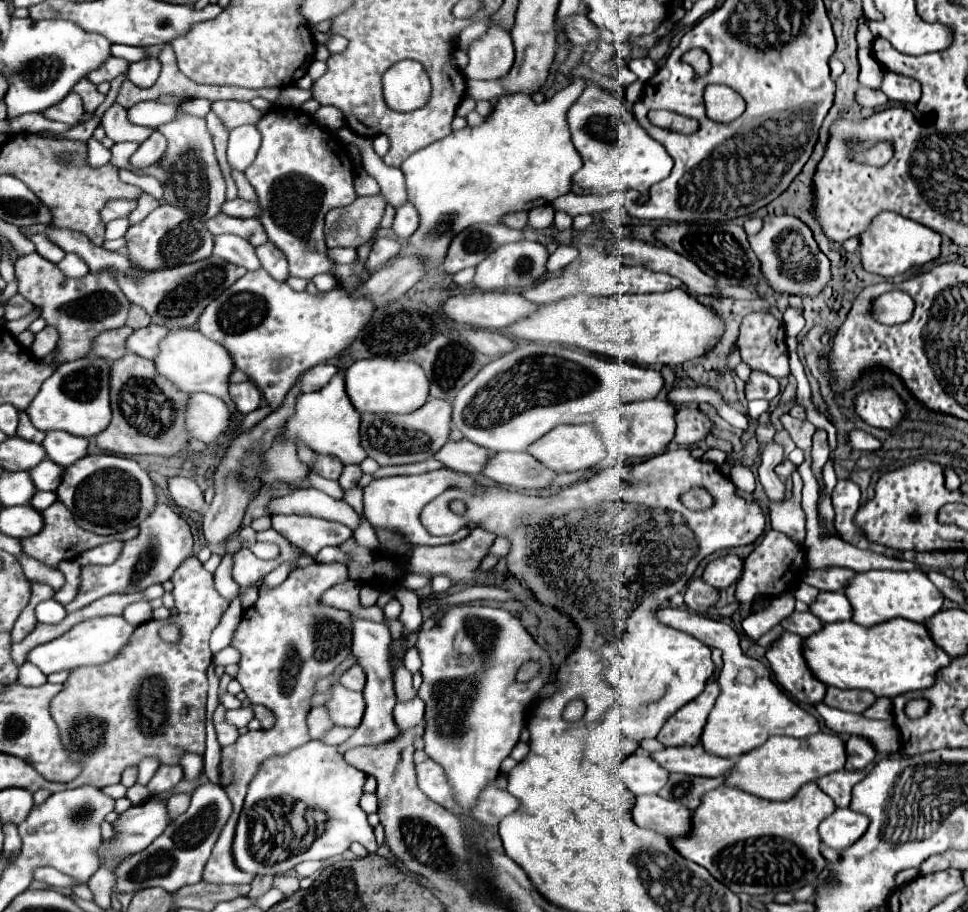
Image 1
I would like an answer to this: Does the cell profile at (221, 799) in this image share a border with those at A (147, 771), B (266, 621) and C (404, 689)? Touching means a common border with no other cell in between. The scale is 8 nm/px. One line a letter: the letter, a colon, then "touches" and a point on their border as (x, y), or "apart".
A: apart
B: touches (211, 851)
C: apart

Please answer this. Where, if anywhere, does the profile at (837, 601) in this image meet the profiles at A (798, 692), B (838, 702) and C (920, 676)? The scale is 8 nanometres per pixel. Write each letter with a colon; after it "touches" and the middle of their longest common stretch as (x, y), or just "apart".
A: apart
B: apart
C: touches (837, 620)

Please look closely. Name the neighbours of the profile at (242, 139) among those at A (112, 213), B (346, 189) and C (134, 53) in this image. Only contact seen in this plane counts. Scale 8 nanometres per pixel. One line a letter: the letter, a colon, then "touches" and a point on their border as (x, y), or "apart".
A: apart
B: touches (259, 146)
C: apart

